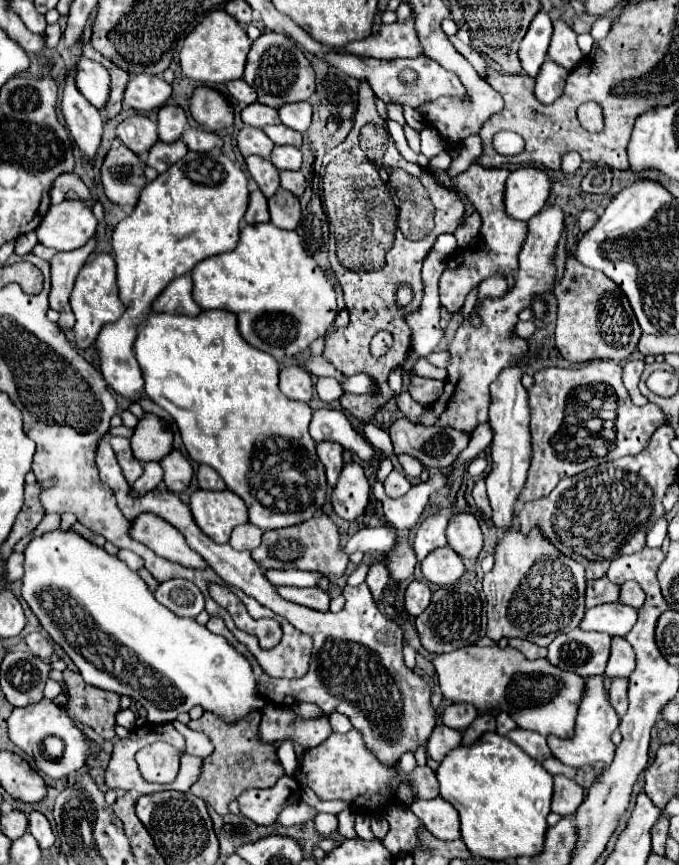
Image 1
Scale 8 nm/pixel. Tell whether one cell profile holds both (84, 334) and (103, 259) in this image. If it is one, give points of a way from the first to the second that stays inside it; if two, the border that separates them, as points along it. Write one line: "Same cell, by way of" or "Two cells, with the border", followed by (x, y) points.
Same cell, by way of (79, 298)

